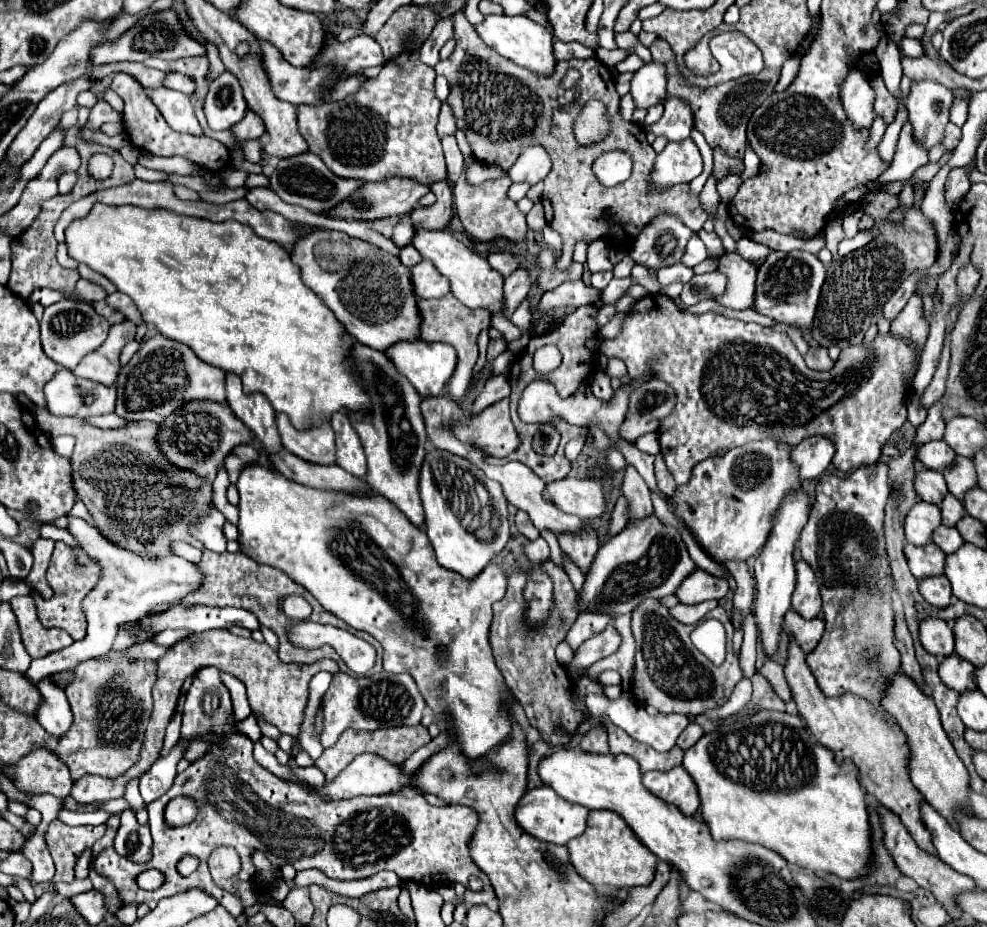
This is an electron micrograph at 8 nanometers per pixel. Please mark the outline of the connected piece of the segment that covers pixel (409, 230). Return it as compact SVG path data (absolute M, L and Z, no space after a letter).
M404 217L396 227L394 227L394 235L392 241L398 249L402 249L404 245L410 245L410 239L414 237L414 225L410 223L408 217Z

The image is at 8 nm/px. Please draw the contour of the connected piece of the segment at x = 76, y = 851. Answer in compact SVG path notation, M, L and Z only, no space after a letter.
M52 821L46 831L46 843L56 865L54 881L72 883L74 881L72 857L80 857L82 851L92 849L92 845L100 841L104 833L106 833L106 825L68 827L62 821Z

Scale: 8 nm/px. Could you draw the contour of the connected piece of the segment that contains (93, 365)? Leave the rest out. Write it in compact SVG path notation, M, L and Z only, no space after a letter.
M128 319L114 325L104 345L88 353L74 369L74 375L102 385L114 385L116 375L120 371L120 351L128 341L132 341L134 333L136 333L136 325Z

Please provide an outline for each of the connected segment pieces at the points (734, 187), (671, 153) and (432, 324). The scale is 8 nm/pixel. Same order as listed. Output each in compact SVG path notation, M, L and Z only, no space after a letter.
M728 175L728 177L722 177L720 181L718 181L718 193L720 193L720 199L722 199L722 203L726 203L728 205L728 201L736 195L736 191L738 191L738 187L740 187L740 183L742 183L742 179L738 177L738 175Z
M692 139L682 143L668 143L657 155L652 171L652 183L658 189L672 187L676 183L690 183L702 173L702 155Z
M448 293L442 299L436 299L436 301L420 299L418 309L420 309L420 337L424 341L448 343L456 349L458 363L456 363L456 369L454 369L452 377L448 379L446 393L452 399L460 401L460 399L466 397L466 391L472 383L472 371L474 371L474 365L476 365L476 359L478 359L476 337L482 329L490 327L490 317L488 317L488 313L484 313L484 309L468 309L466 305L460 305L460 301L456 301L456 297L452 297L452 293Z

